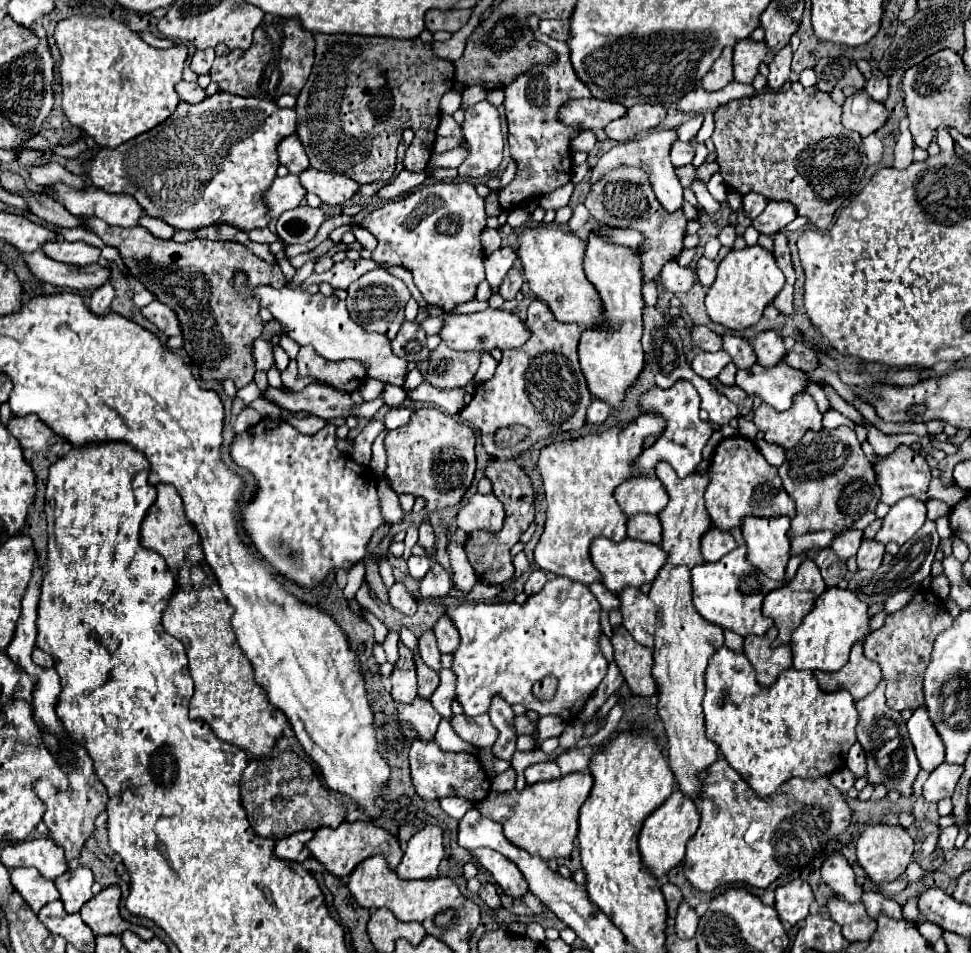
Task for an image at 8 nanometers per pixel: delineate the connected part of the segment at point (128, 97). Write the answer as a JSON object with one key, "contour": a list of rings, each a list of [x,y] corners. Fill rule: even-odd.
{"contour":[[[74,14],[60,20],[54,38],[62,54],[62,110],[68,120],[72,124],[78,124],[88,136],[92,136],[98,146],[116,148],[126,140],[152,130],[176,110],[180,98],[174,86],[182,80],[182,68],[188,56],[186,46],[172,46],[166,50],[152,48],[136,32],[132,32],[128,26],[114,20],[112,16],[94,14]]]}

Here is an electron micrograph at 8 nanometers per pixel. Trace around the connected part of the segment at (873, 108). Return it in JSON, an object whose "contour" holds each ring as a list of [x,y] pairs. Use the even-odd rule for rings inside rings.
{"contour":[[[862,90],[862,92],[846,98],[842,124],[844,124],[844,128],[858,132],[860,136],[870,136],[886,124],[888,116],[890,116],[890,112],[886,110],[886,106],[882,102],[874,102]]]}

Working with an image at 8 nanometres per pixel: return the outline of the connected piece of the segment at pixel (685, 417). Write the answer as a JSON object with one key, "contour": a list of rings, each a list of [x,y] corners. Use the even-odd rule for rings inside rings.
{"contour":[[[676,382],[672,388],[662,390],[662,388],[652,388],[648,394],[642,396],[642,406],[648,412],[660,412],[666,418],[666,430],[662,434],[662,438],[648,450],[642,452],[642,456],[636,460],[634,466],[634,476],[644,476],[646,472],[650,472],[660,460],[672,464],[672,468],[678,472],[680,478],[686,478],[690,472],[696,470],[696,466],[702,462],[702,448],[706,446],[708,438],[712,436],[712,428],[710,424],[702,422],[698,412],[700,412],[700,396],[696,394],[694,386],[690,382]]]}

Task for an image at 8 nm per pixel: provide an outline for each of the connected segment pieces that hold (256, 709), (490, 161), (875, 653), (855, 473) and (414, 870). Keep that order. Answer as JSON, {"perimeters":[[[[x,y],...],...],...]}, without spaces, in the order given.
{"perimeters":[[[[156,484],[156,490],[158,490],[158,498],[142,520],[140,544],[148,550],[158,552],[166,560],[168,568],[176,568],[176,572],[178,572],[176,588],[172,592],[170,604],[162,612],[162,624],[164,624],[166,632],[170,632],[174,638],[178,638],[184,644],[188,660],[190,660],[190,674],[196,684],[194,696],[190,700],[190,718],[204,720],[220,740],[236,744],[242,750],[252,752],[254,756],[264,756],[272,750],[272,746],[280,738],[282,730],[288,726],[288,718],[284,716],[284,712],[280,712],[278,708],[272,708],[272,704],[268,704],[268,694],[254,680],[254,668],[252,668],[250,660],[244,656],[242,648],[238,646],[238,640],[230,626],[234,608],[228,604],[226,596],[220,592],[220,584],[218,584],[212,568],[204,560],[200,536],[184,514],[180,494],[176,492],[176,488],[172,484]]],[[[478,102],[466,110],[466,120],[462,126],[462,134],[468,142],[468,158],[458,168],[462,178],[482,178],[488,172],[496,170],[502,162],[502,150],[504,150],[504,138],[500,130],[500,112],[490,102]]],[[[920,590],[914,594],[910,604],[894,614],[888,614],[884,626],[874,630],[872,636],[864,640],[866,658],[880,664],[886,680],[886,698],[892,710],[916,710],[924,704],[922,696],[922,676],[928,666],[932,642],[938,632],[952,626],[952,616],[948,614],[944,602],[932,590]]],[[[838,426],[832,430],[832,434],[828,430],[806,432],[806,436],[794,448],[786,450],[786,460],[778,472],[784,490],[796,502],[796,516],[792,518],[788,536],[802,536],[820,530],[848,530],[854,520],[866,512],[872,512],[880,500],[878,486],[874,494],[876,472],[866,460],[854,430],[848,426]]],[[[426,826],[408,840],[408,848],[400,866],[396,868],[396,874],[400,878],[436,878],[442,858],[442,828]]]]}

